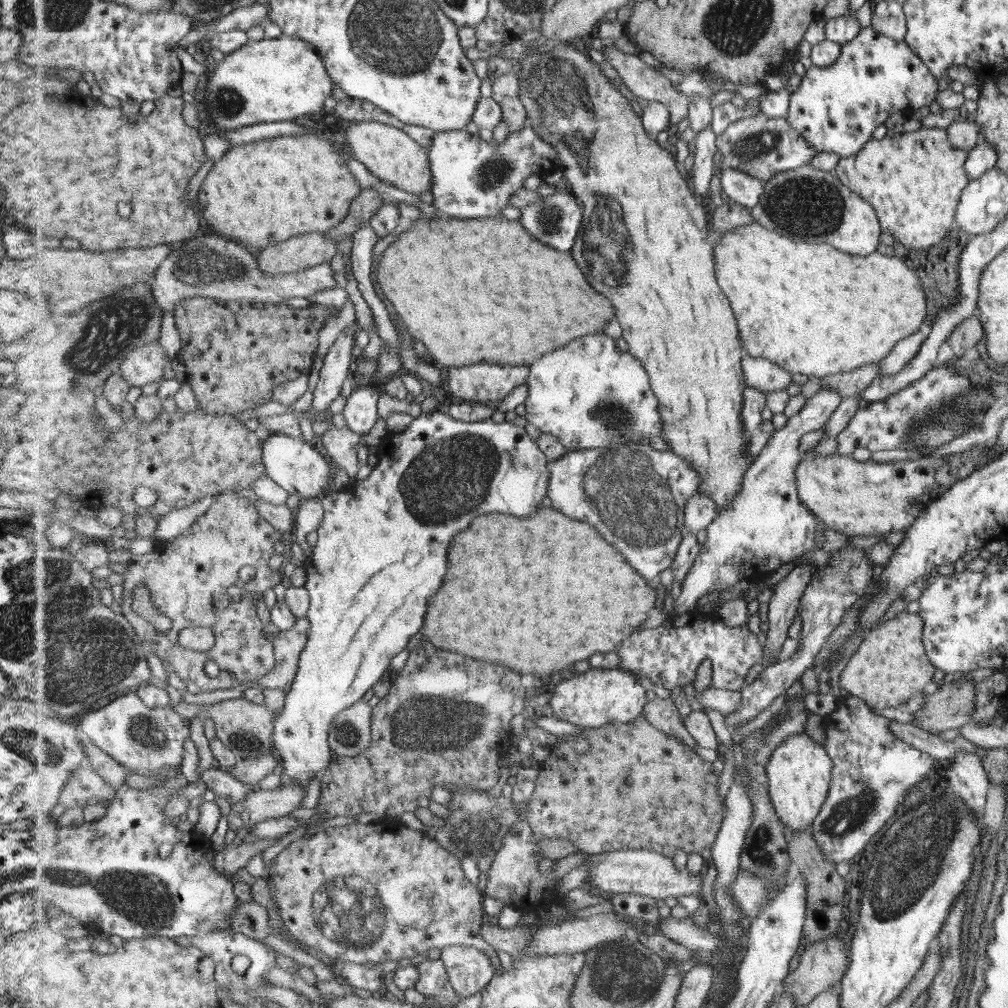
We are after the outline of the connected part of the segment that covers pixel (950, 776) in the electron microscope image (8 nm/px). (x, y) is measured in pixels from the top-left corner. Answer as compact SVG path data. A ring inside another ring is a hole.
M959 751L949 760L950 766L946 770L949 789L959 795L959 799L969 807L969 811L975 811L975 815L983 817L983 805L987 796L989 783L981 765L981 757Z

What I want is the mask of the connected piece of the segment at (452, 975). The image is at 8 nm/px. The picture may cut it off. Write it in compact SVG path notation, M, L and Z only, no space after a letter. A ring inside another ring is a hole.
M453 945L441 949L441 959L445 961L449 980L459 997L471 996L482 990L493 980L495 965L488 952L476 946Z

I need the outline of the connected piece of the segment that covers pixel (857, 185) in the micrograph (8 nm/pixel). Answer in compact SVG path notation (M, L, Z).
M894 125L881 140L872 138L855 157L843 157L834 173L843 184L874 206L883 232L891 234L896 244L911 250L927 250L933 244L939 244L953 226L953 212L958 207L959 196L970 181L964 169L967 158L967 151L958 150L948 142L945 129L921 127L902 132Z

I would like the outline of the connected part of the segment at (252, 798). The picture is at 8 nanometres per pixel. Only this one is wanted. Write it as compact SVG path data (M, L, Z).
M285 781L275 790L257 788L243 801L233 803L227 816L231 828L236 826L241 833L267 819L287 817L305 798L305 787Z

